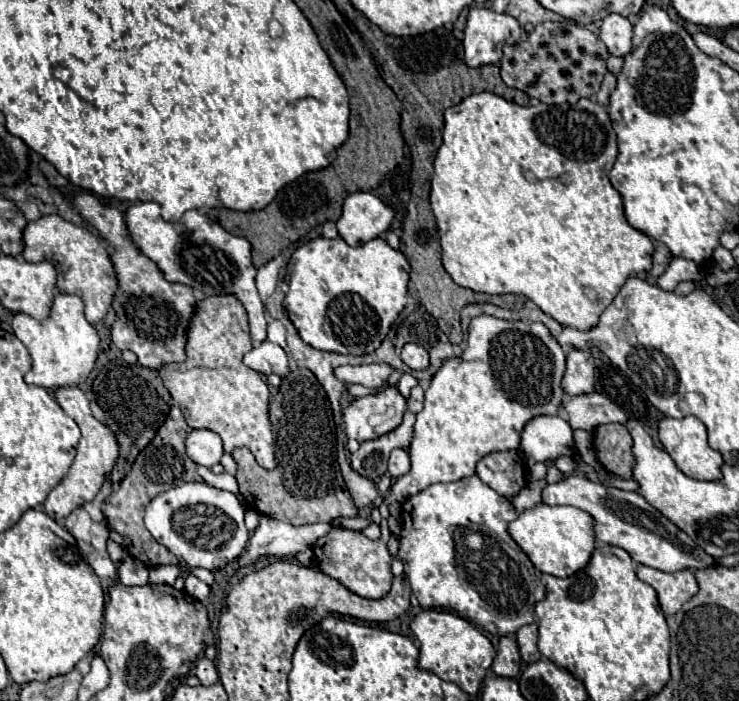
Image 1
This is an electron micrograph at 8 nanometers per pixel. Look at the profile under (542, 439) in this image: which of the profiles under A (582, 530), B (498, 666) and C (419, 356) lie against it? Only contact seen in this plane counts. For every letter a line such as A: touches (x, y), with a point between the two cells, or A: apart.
A: apart
B: apart
C: apart

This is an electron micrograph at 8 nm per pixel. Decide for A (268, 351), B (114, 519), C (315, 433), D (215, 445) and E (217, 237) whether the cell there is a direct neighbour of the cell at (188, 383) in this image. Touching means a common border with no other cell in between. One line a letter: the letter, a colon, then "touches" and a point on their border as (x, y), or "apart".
A: touches (250, 366)
B: touches (180, 410)
C: touches (268, 418)
D: touches (214, 432)
E: touches (242, 306)

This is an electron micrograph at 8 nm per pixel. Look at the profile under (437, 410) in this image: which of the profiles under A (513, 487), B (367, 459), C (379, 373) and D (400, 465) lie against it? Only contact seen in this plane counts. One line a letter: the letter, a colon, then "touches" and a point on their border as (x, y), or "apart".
A: touches (490, 454)
B: touches (412, 431)
C: apart
D: touches (408, 469)

